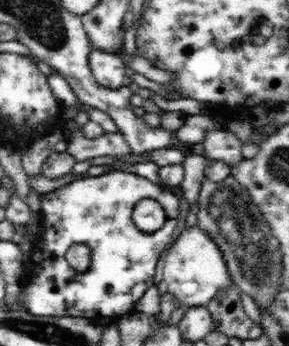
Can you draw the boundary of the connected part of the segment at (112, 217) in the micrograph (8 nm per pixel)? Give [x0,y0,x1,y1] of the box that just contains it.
[16,169,180,324]

